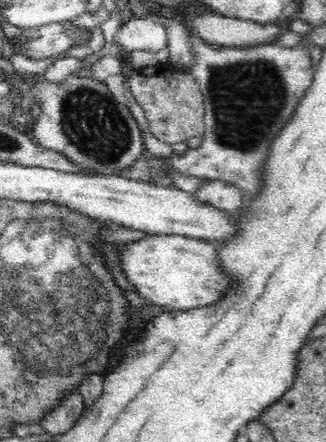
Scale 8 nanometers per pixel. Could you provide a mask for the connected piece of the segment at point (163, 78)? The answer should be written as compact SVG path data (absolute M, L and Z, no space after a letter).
M170 61L132 70L129 89L141 105L152 135L164 143L180 143L192 136L202 136L205 130L203 95L191 72L178 69Z

